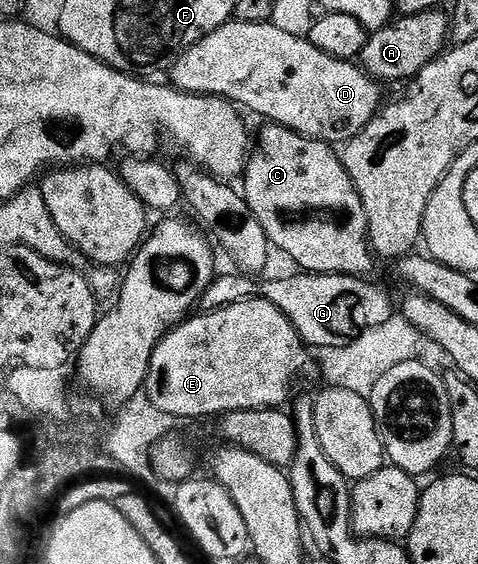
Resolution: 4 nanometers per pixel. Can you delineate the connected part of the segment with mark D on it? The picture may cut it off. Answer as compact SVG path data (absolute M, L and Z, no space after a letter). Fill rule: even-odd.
M230 19L227 24L219 26L215 31L211 31L203 39L199 39L199 43L195 43L187 52L173 64L171 70L171 84L174 89L180 93L194 93L195 95L203 95L205 97L221 97L225 101L232 101L234 105L242 110L250 109L253 113L258 113L259 116L265 117L266 122L274 125L282 125L291 131L295 131L304 137L310 137L312 141L327 141L330 143L344 143L350 141L355 135L359 135L359 131L363 131L363 127L367 127L367 123L371 123L371 119L377 116L382 108L381 89L382 86L373 78L365 74L365 70L360 64L353 61L340 61L331 55L327 55L323 51L319 51L319 47L315 47L304 36L296 37L293 34L287 34L284 31L279 31L272 23L266 22L241 22Z

